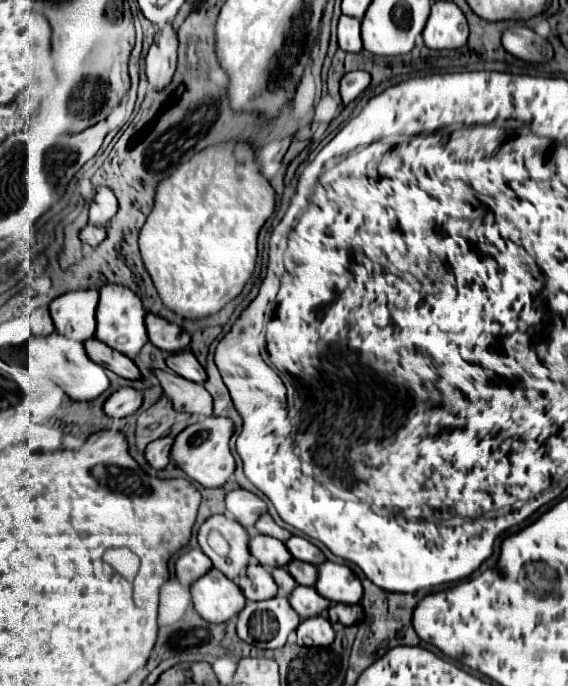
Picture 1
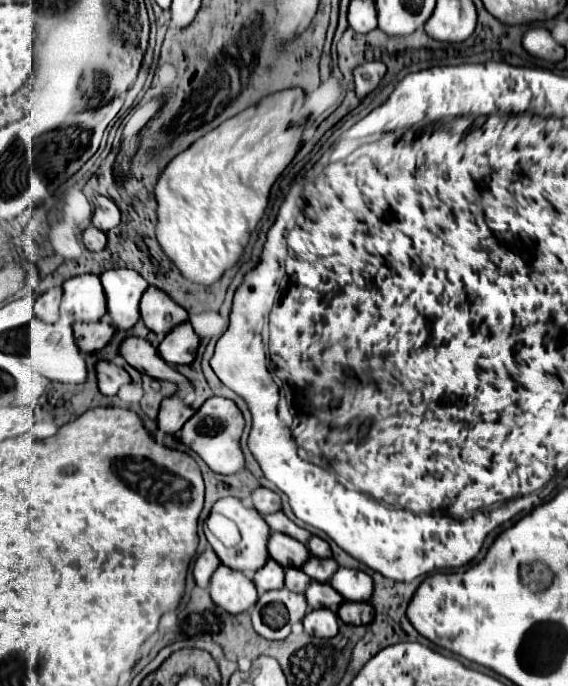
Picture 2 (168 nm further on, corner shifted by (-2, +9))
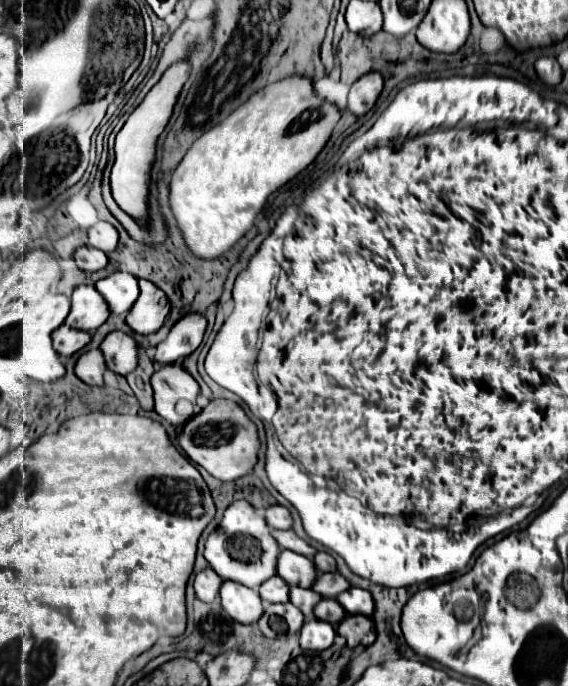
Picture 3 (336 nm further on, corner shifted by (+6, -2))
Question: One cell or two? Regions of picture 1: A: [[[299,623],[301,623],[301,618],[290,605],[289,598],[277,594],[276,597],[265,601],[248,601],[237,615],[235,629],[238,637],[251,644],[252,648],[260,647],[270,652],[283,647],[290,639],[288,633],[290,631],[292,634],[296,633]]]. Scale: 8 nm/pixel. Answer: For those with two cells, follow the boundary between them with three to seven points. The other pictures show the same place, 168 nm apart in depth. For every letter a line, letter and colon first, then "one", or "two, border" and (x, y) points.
A: one

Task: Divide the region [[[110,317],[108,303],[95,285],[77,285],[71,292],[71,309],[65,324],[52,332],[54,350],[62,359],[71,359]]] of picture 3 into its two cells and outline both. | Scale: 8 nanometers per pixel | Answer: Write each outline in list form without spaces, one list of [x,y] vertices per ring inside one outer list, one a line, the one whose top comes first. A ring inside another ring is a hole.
[[[77,285],[71,292],[71,309],[65,325],[90,334],[111,317],[108,303],[95,285]]]
[[[60,325],[52,332],[52,346],[64,360],[72,358],[73,354],[82,350],[91,340],[93,334]]]

